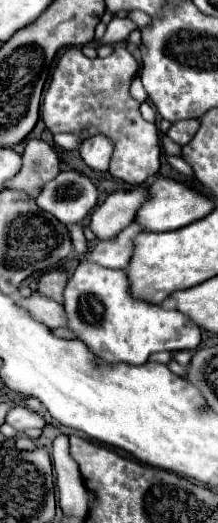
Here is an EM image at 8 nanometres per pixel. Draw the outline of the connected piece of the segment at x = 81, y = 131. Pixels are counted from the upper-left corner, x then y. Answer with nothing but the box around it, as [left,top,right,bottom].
[43,45,161,185]

